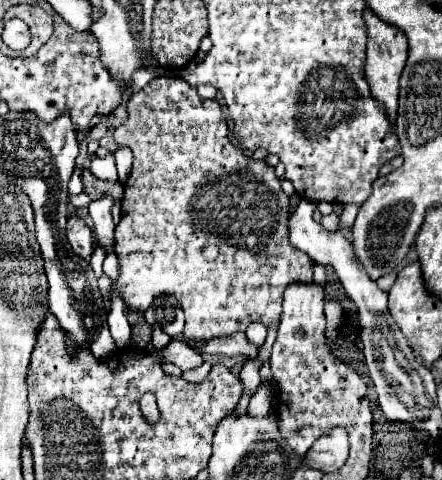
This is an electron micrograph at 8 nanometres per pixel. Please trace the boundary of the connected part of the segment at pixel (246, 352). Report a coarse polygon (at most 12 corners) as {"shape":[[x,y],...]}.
{"shape":[[245,332],[203,344],[203,352],[257,358],[259,346]]}

